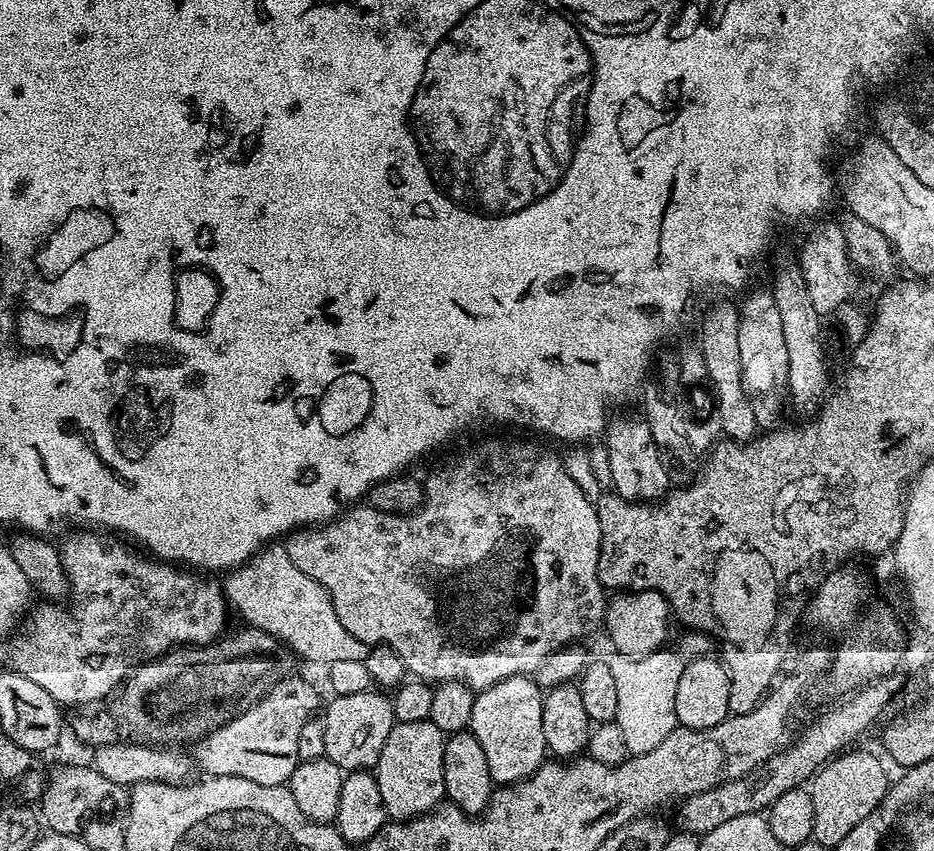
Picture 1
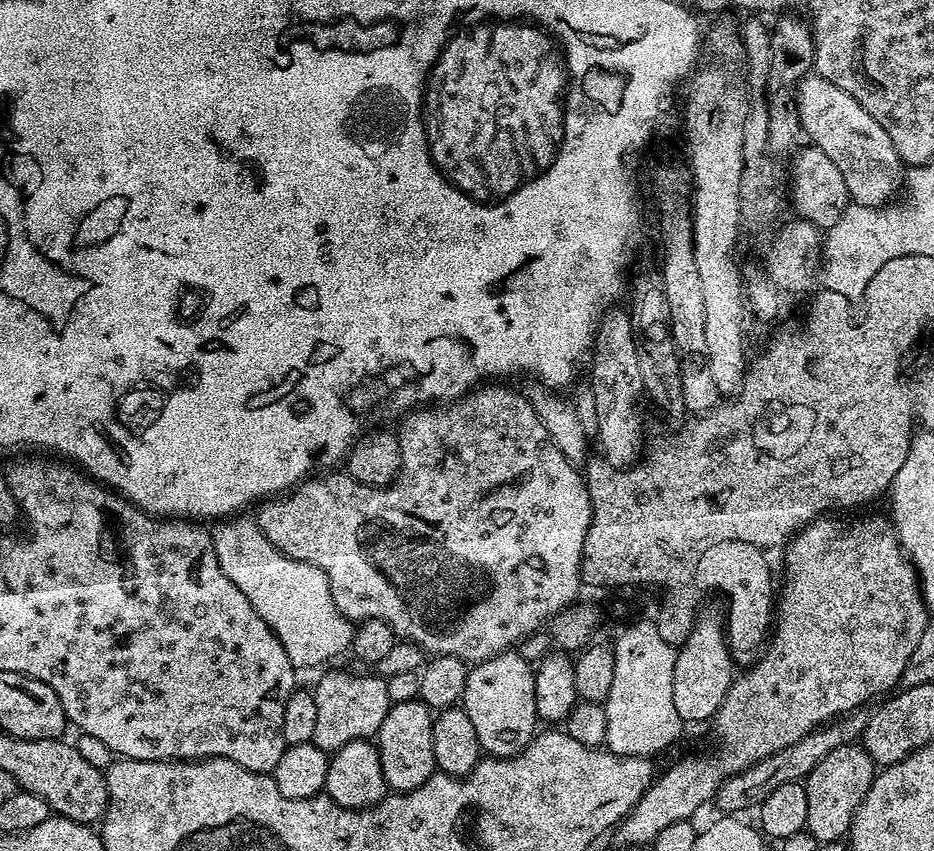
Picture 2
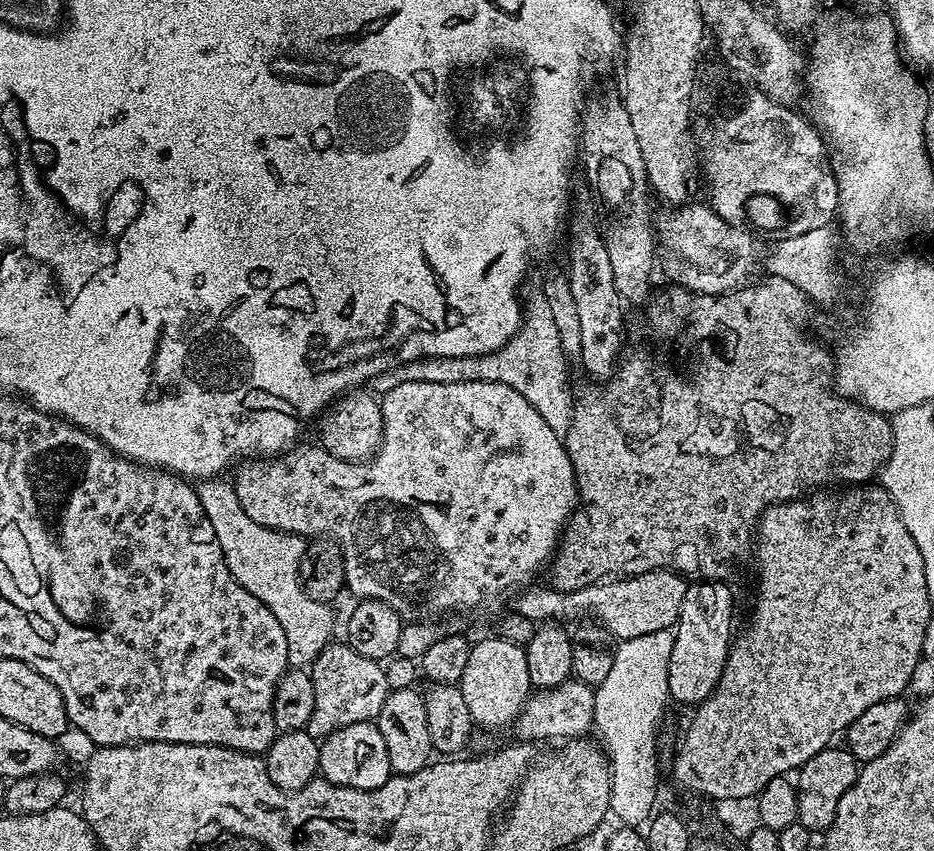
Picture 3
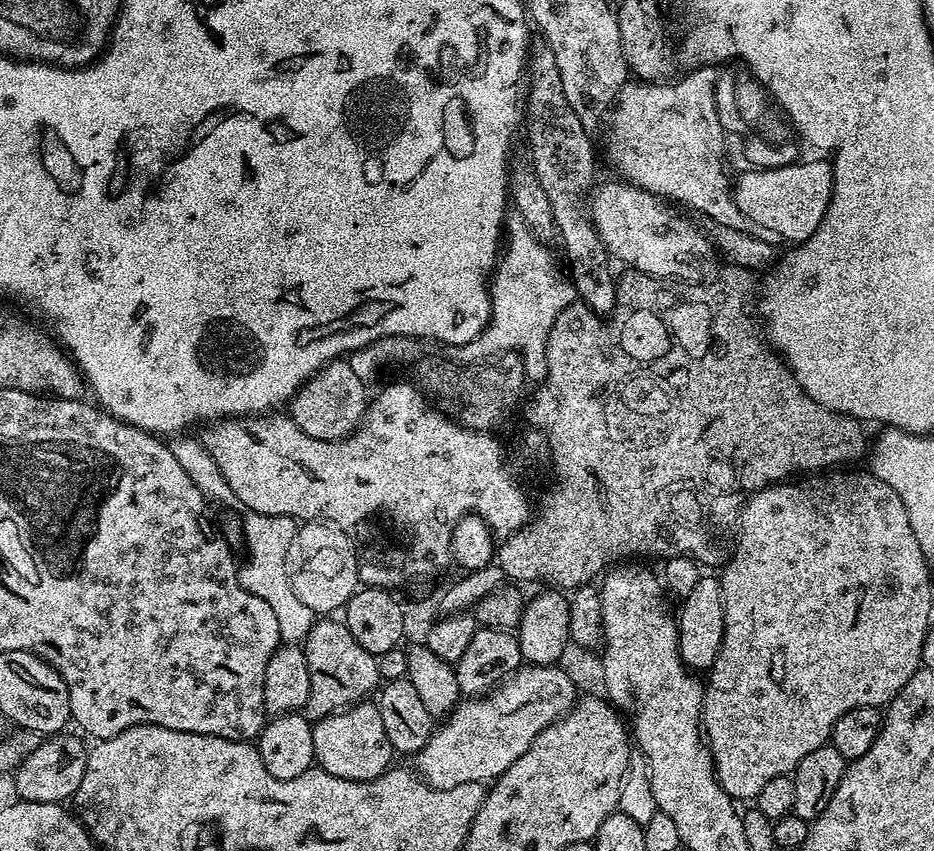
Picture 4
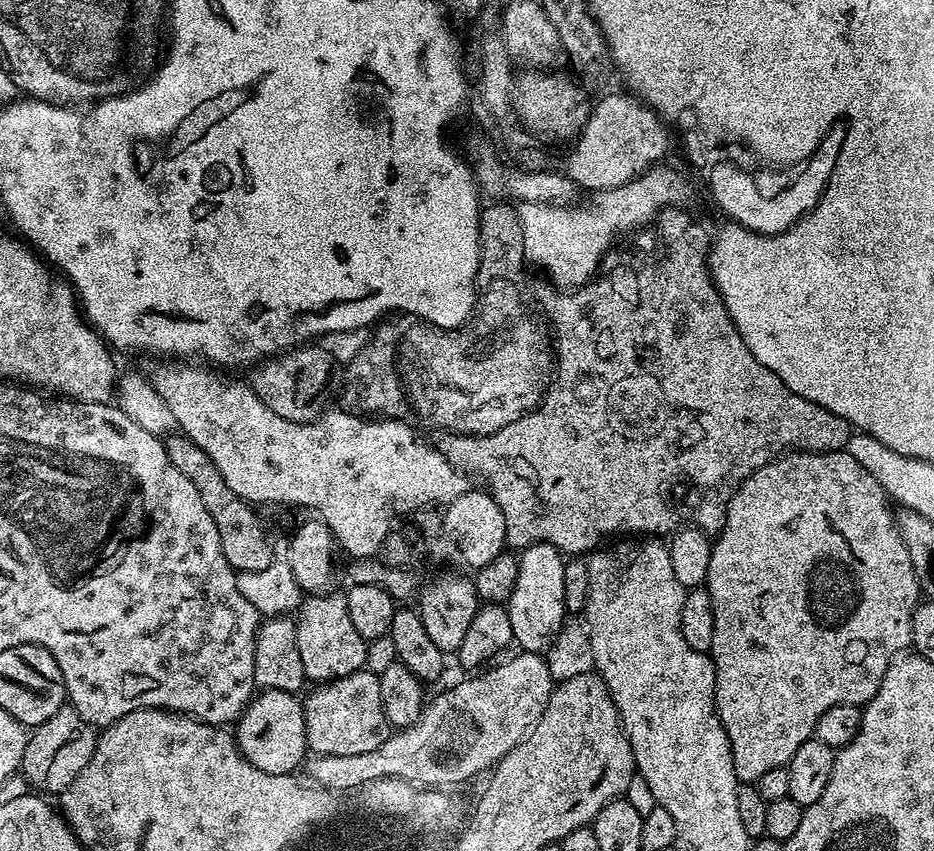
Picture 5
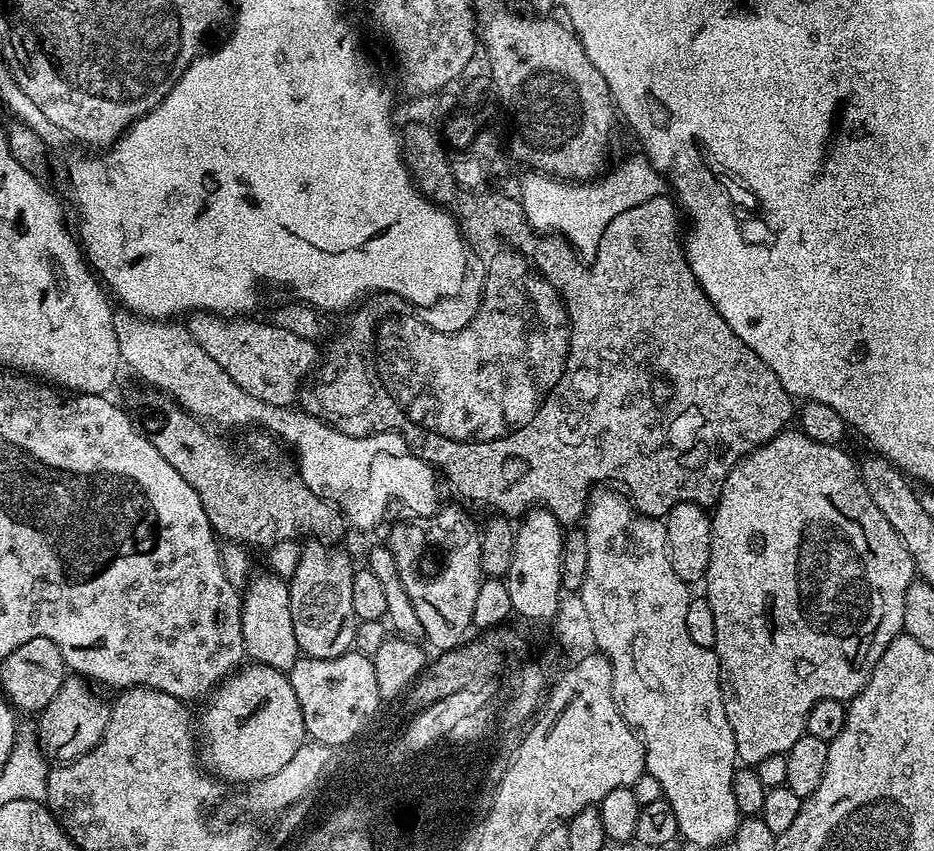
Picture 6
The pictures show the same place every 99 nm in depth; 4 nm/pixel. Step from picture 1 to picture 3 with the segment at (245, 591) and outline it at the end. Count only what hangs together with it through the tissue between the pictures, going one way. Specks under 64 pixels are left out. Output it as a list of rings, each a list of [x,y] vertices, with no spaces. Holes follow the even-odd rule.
[[[224,478],[201,480],[195,485],[196,493],[200,499],[200,505],[204,516],[210,518],[210,526],[214,526],[214,538],[218,538],[218,546],[224,555],[226,566],[230,574],[242,587],[250,590],[274,618],[278,618],[278,626],[286,634],[286,650],[288,651],[288,663],[293,669],[307,669],[322,654],[324,647],[333,639],[332,636],[332,612],[327,608],[328,604],[323,599],[314,598],[305,585],[300,585],[300,559],[306,556],[306,540],[303,536],[293,536],[290,532],[275,532],[272,528],[258,526],[254,518],[246,515],[242,510],[242,502],[238,502],[238,494],[231,483]]]

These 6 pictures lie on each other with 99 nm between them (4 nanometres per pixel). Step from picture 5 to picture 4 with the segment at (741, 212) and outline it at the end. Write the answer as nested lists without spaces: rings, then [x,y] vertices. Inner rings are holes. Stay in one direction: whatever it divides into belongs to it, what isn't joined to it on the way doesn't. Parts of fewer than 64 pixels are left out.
[[[829,159],[786,165],[766,166],[758,173],[747,169],[738,182],[736,180],[733,196],[744,218],[750,220],[755,229],[783,236],[789,243],[797,244],[808,238],[825,216],[832,200],[833,168]]]

